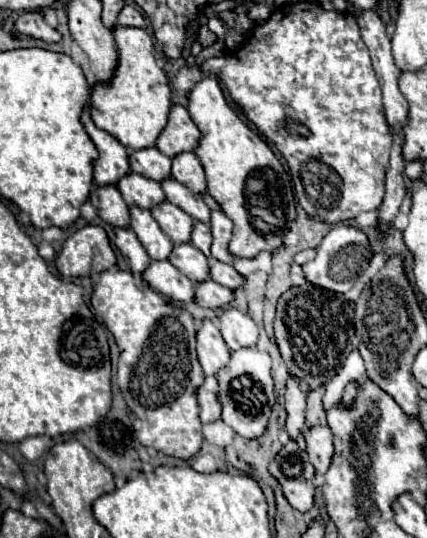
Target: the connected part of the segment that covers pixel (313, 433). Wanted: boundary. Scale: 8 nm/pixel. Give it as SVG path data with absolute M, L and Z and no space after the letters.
M316 426L310 428L306 434L306 452L310 456L312 466L316 468L316 474L326 474L332 456L334 456L334 438L328 426Z

